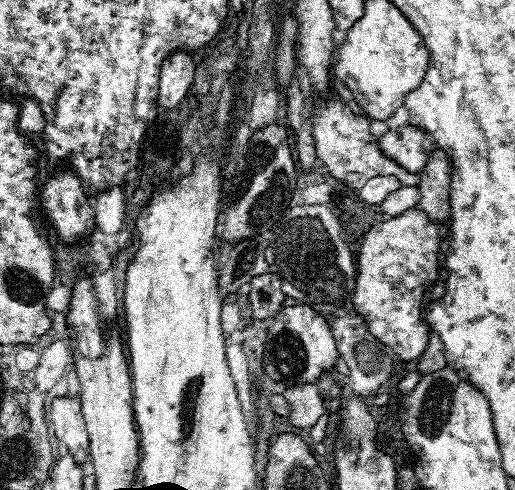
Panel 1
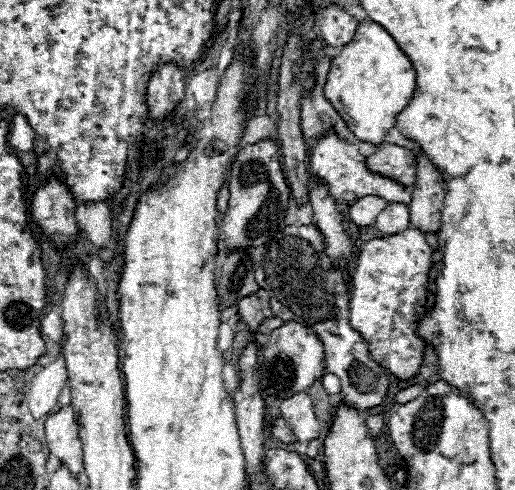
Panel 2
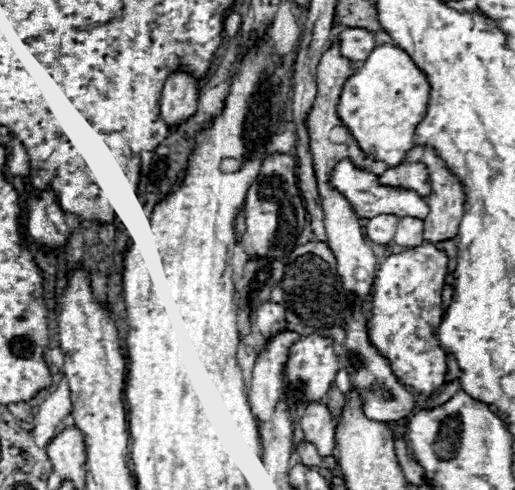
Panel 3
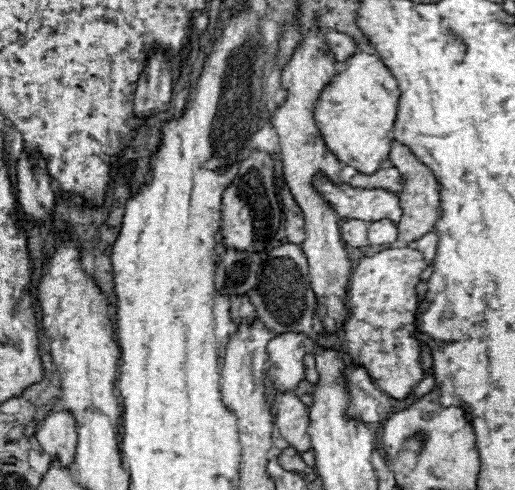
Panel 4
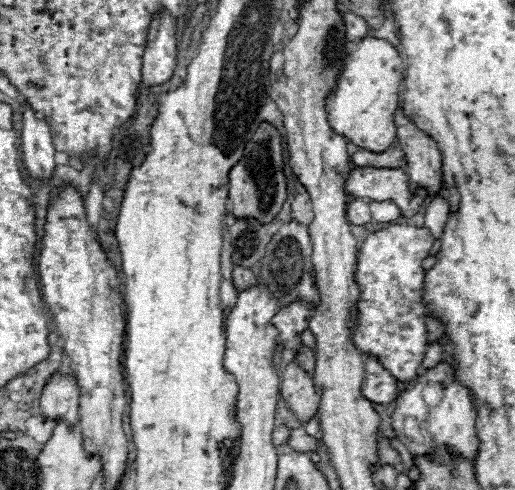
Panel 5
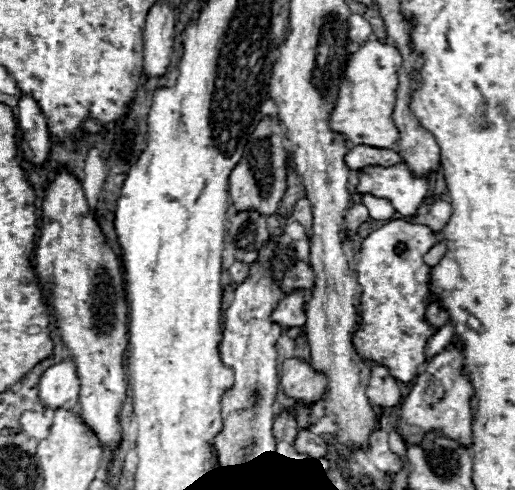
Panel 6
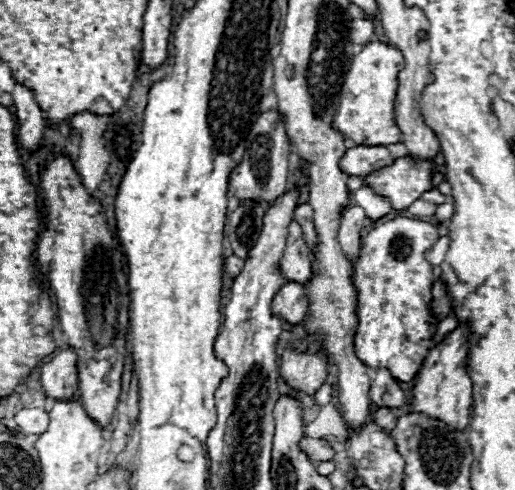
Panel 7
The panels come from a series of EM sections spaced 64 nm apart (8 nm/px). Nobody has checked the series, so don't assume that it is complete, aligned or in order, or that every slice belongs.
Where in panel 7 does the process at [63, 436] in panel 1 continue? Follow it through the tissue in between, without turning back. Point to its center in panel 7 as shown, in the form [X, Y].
[60, 379]

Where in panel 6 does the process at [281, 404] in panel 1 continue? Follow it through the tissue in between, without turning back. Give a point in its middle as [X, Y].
[313, 446]

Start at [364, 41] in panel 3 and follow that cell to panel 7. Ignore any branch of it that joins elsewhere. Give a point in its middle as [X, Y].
[362, 31]

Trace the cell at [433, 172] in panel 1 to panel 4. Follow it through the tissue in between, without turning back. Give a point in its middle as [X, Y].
[420, 200]

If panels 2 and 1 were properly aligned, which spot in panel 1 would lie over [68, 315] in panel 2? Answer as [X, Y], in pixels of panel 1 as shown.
[74, 291]

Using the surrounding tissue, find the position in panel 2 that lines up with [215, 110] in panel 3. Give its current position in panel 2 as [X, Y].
[199, 91]

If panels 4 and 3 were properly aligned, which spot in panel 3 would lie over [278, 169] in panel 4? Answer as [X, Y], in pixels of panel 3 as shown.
[301, 167]

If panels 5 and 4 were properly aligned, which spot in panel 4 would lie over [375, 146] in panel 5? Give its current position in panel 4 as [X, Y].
[368, 167]

